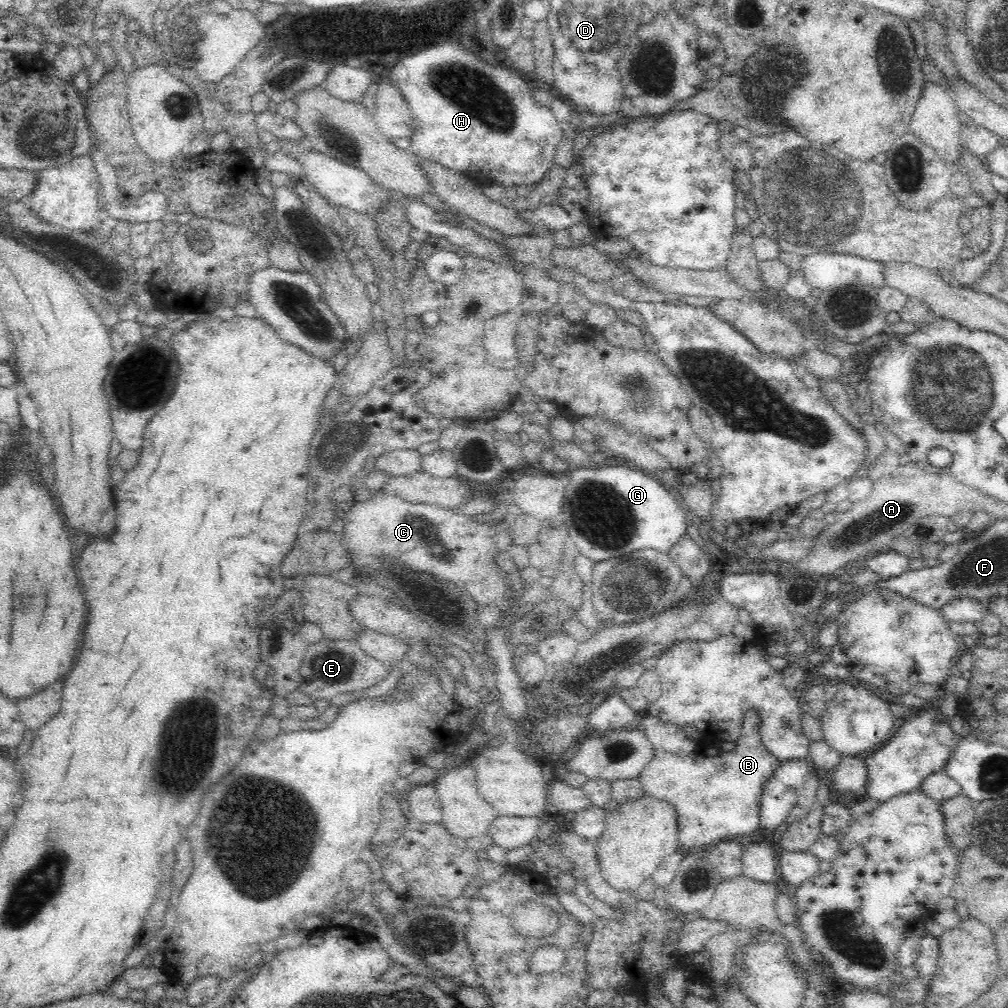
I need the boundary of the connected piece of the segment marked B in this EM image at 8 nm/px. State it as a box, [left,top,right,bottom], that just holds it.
[635,709,781,853]

